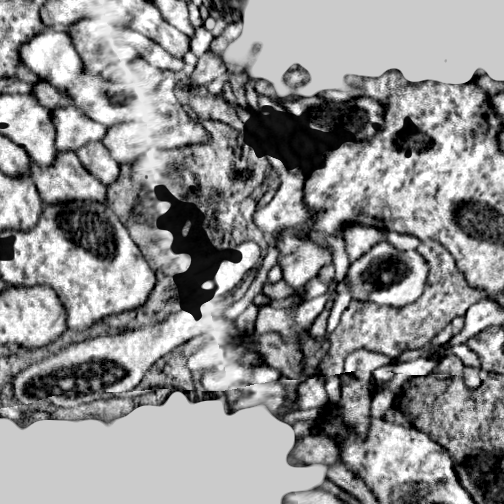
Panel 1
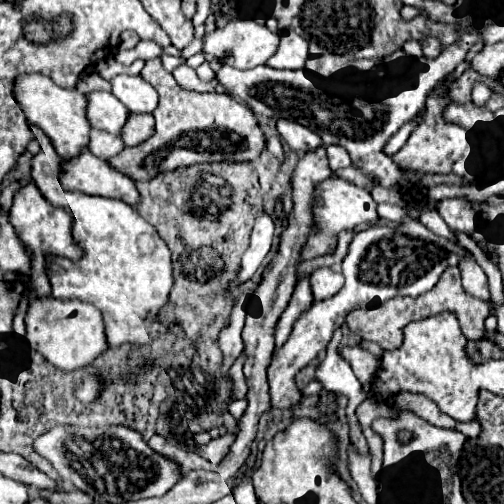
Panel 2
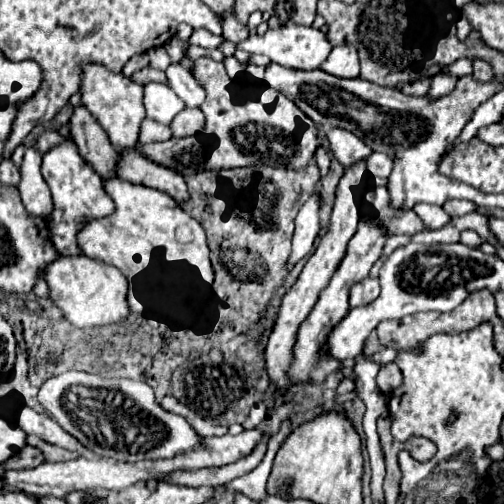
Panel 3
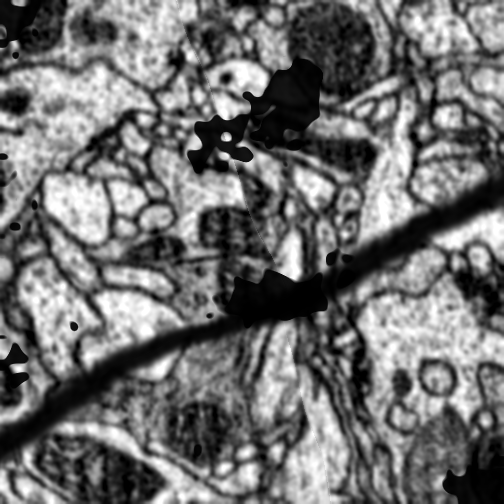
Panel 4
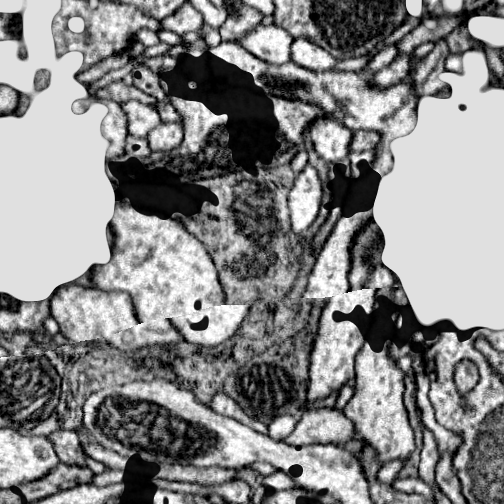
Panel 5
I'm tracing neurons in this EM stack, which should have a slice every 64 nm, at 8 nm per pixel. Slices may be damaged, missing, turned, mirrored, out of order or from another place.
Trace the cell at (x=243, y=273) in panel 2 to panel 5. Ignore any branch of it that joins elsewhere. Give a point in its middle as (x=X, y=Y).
(x=306, y=195)

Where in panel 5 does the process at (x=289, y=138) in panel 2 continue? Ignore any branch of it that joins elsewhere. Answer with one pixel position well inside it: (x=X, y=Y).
(x=332, y=139)

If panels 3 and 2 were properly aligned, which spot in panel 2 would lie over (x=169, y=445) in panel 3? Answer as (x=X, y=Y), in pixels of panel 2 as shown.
(x=166, y=482)

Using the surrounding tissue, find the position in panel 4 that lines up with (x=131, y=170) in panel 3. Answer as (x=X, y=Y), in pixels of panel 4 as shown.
(x=103, y=273)

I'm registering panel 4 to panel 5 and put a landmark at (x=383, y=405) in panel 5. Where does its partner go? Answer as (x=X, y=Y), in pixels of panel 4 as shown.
(x=316, y=409)

